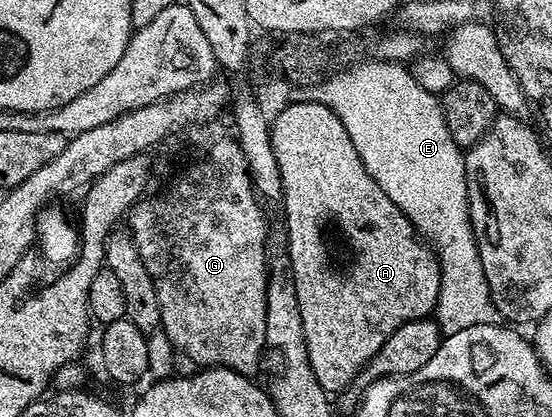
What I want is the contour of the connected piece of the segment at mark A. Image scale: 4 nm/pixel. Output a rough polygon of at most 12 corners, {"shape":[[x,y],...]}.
{"shape":[[320,101],[270,140],[309,367],[339,395],[439,260]]}

